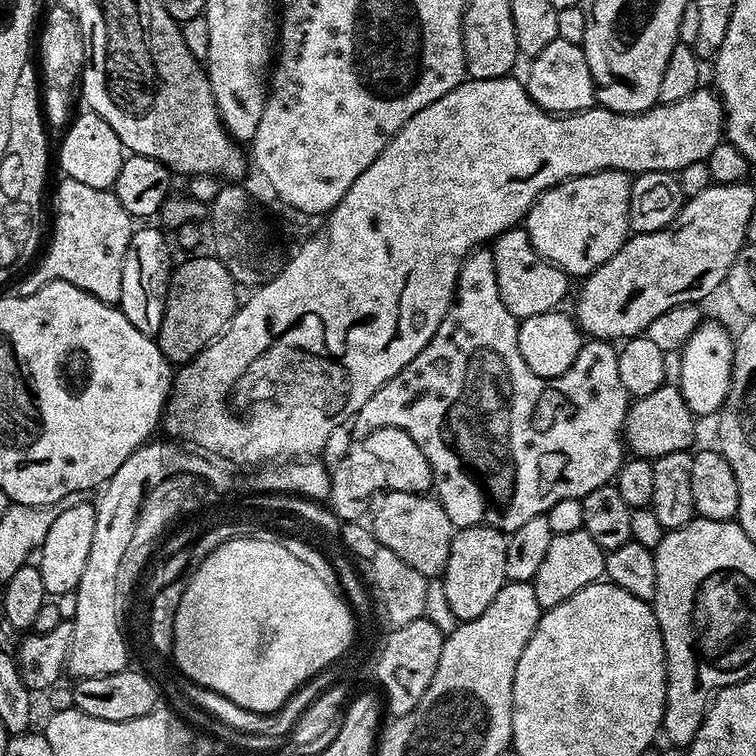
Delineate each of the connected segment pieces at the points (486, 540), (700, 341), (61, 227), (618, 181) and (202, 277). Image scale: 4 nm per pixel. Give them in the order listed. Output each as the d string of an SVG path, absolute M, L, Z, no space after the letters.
M473 524L470 528L461 528L453 535L452 545L450 546L450 558L446 562L442 573L445 586L446 599L456 615L457 621L473 620L498 598L498 590L502 590L508 580L506 574L506 546L508 536L487 524Z
M708 322L699 324L694 334L684 344L678 356L680 359L678 387L682 396L686 398L686 404L690 406L693 416L715 417L724 407L724 399L728 397L732 381L733 347L733 333L731 331L728 333L720 324L708 324Z
M64 176L52 196L52 241L40 265L21 282L19 295L29 296L51 280L70 282L107 304L119 305L122 266L134 231L134 217L118 202L115 191L86 186Z
M595 172L547 188L526 217L530 242L572 278L590 275L622 247L630 235L628 215L633 177L626 172Z
M196 256L185 264L177 263L172 279L168 281L168 297L164 303L158 343L164 357L176 366L183 366L195 358L228 327L236 314L238 285L228 266L209 256Z

